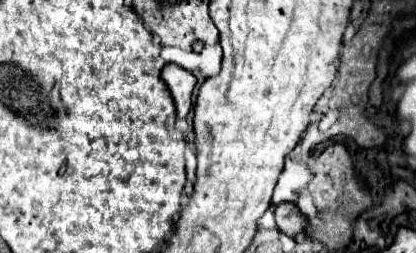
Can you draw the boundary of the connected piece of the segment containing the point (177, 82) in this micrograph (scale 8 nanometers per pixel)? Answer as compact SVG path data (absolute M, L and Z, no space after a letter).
M166 64L162 70L162 80L168 84L172 98L176 102L178 118L186 118L186 114L192 108L192 90L196 86L194 74L184 70L178 64Z

